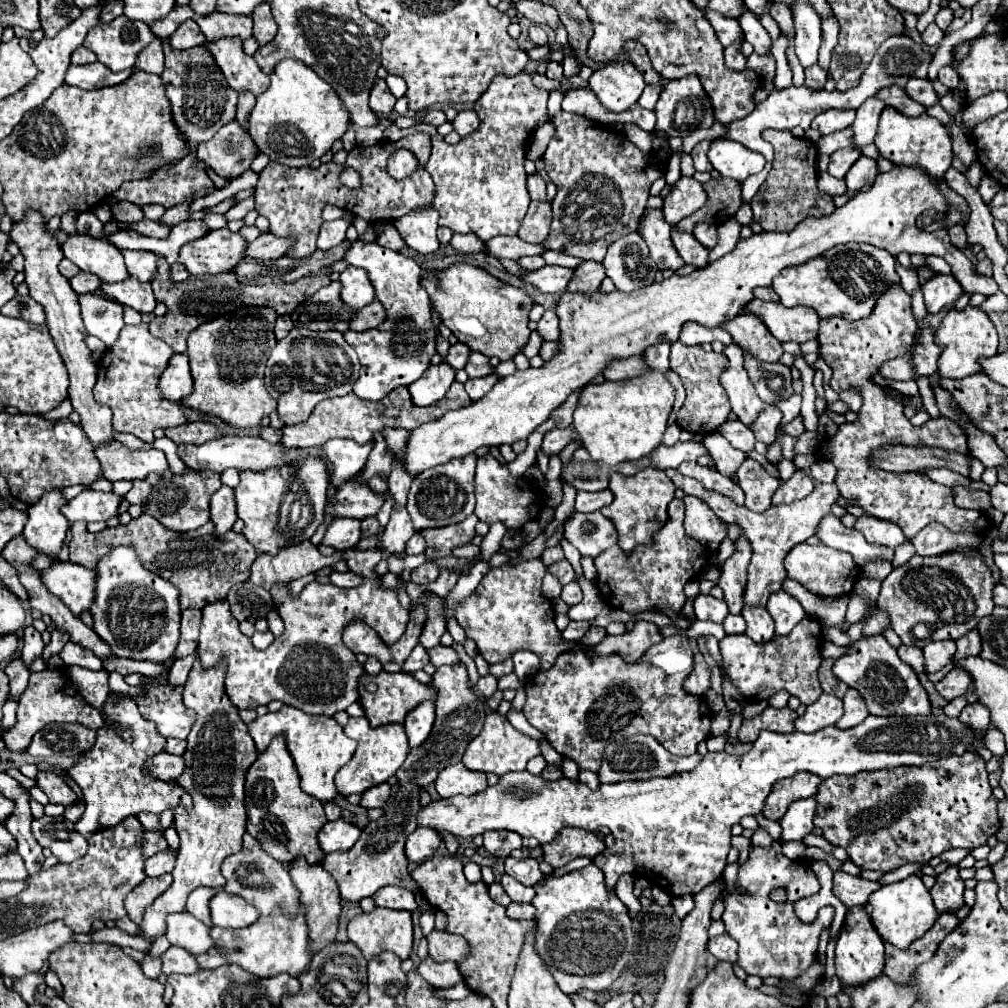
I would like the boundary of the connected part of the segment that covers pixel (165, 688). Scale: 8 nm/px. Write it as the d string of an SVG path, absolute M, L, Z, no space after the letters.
M172 654L164 662L164 672L158 678L144 676L140 680L140 688L144 690L142 696L138 696L134 702L142 714L142 718L152 720L158 726L158 732L164 738L180 738L184 740L196 720L196 714L188 710L182 702L182 688L180 686L170 686L168 680L168 670L176 656Z

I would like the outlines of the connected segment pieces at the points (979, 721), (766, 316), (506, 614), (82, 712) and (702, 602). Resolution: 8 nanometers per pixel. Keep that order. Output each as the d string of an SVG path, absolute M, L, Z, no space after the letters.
M970 702L966 704L966 708L962 710L960 714L962 722L966 722L968 726L974 726L976 728L976 734L978 734L978 742L974 742L974 748L982 748L984 746L984 734L988 730L988 724L990 724L990 712L986 710L984 704L980 702Z
M754 298L746 304L744 312L758 316L764 322L764 326L770 330L770 334L780 342L794 340L802 344L818 336L820 318L818 314L814 314L814 310L806 306L788 308L782 306L782 302L764 302Z
M534 558L518 564L502 564L488 570L478 588L454 606L454 618L468 638L478 646L478 654L488 664L504 662L516 650L530 650L540 656L540 670L548 670L558 654L576 648L576 642L560 640L560 630L554 624L552 602L542 594L542 578L546 566Z
M42 670L32 672L30 682L26 690L20 696L20 704L16 710L16 724L2 734L2 740L10 752L24 752L24 748L30 744L30 738L40 732L46 724L66 724L66 722L78 722L82 726L88 726L92 730L98 730L98 726L104 724L102 714L92 708L80 694L78 686L68 680L64 684L58 684L58 670Z
M698 594L694 600L694 612L698 620L712 620L712 622L724 622L728 616L728 606L724 600L716 600L714 596Z

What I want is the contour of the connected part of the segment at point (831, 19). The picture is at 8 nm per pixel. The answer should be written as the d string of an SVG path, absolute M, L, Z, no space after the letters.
M830 14L828 18L822 20L822 44L820 44L820 66L824 66L828 70L828 64L830 64L830 54L836 46L836 40L838 40L838 32L840 32L840 24L836 20L834 14Z

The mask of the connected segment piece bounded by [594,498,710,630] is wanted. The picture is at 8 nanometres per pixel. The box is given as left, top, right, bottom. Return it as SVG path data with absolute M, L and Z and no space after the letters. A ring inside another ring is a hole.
M674 498L668 506L666 524L652 534L652 546L638 546L634 554L626 554L620 546L612 546L610 550L604 550L594 558L594 566L598 570L596 586L612 608L626 610L628 614L658 610L666 614L676 628L690 628L692 622L682 614L686 602L684 584L700 576L702 568L710 560L710 552L706 554L704 546L700 546L692 538L686 538L682 522L684 502L680 498Z

